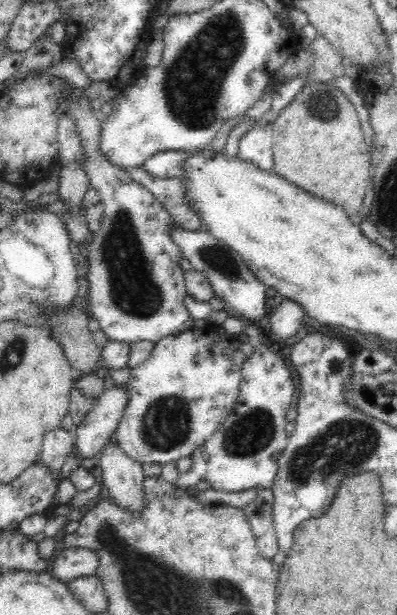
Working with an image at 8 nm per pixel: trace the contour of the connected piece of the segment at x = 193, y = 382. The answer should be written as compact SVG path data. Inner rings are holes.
M222 325L192 327L175 336L166 336L154 345L149 359L131 370L126 385L129 401L119 422L117 442L121 450L137 463L155 462L162 467L168 462L190 456L223 425L239 398L241 368L246 356L241 351L238 335L229 334Z

